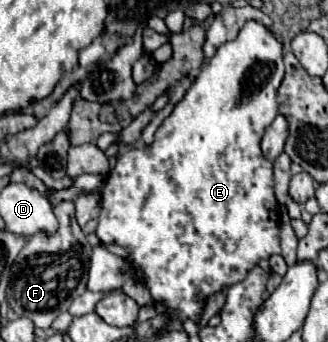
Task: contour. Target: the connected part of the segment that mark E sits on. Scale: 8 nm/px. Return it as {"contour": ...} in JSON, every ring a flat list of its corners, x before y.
{"contour":[[249,21,239,31,237,39,221,45,215,53,215,57,201,69,199,77,193,81,193,85,187,89,185,97,175,105,173,113,159,125,155,131,155,139,151,145,141,149,127,149,117,157,115,167,111,169,111,175,107,177,103,189,101,189,101,213,99,223,95,229,95,235,103,245,121,245,127,249,127,261,137,265,143,273,143,285,149,289,151,299,155,303,163,303,165,307,173,309,177,313,177,319,183,323,187,319,199,323,203,315,203,307,207,297,213,293,219,293,239,281,245,279,245,275,259,263,259,259,269,259,275,253,281,253,279,245,279,223,277,223,277,201,273,195,273,163,263,155,261,151,261,137,265,129,273,123,277,111,277,99,275,93,283,79,283,45,281,41,267,29,265,25,257,21]]}

